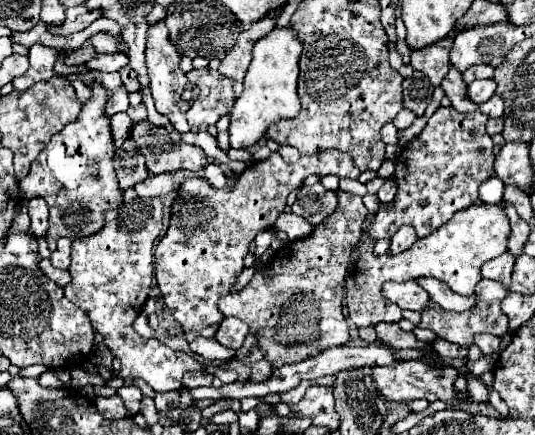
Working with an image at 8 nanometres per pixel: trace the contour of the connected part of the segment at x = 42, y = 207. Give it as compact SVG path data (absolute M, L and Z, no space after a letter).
M32 198L28 202L28 214L32 220L32 232L36 236L46 236L48 230L48 206L44 198Z

